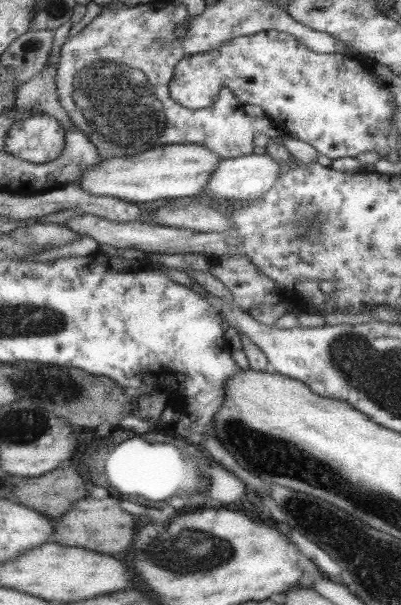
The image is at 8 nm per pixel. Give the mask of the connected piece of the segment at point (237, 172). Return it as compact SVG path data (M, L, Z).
M267 153L223 159L217 165L217 170L209 177L206 190L209 190L209 194L219 201L225 200L233 204L250 203L260 199L265 192L269 191L279 175L281 171L278 162Z

